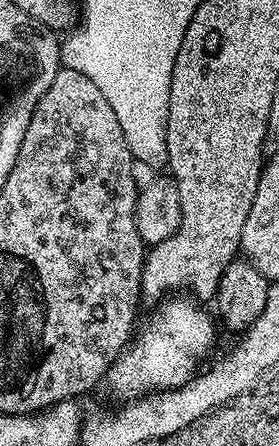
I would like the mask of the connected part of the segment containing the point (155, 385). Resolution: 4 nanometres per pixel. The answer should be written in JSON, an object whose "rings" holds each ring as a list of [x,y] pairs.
{"rings":[[[176,295],[161,300],[155,309],[156,314],[145,323],[144,330],[142,325],[128,348],[108,369],[106,385],[118,396],[124,397],[120,399],[135,399],[157,391],[176,389],[191,381],[197,372],[196,361],[202,360],[216,341],[217,322],[213,314],[208,314],[204,310],[207,308],[201,307],[195,300]]]}

